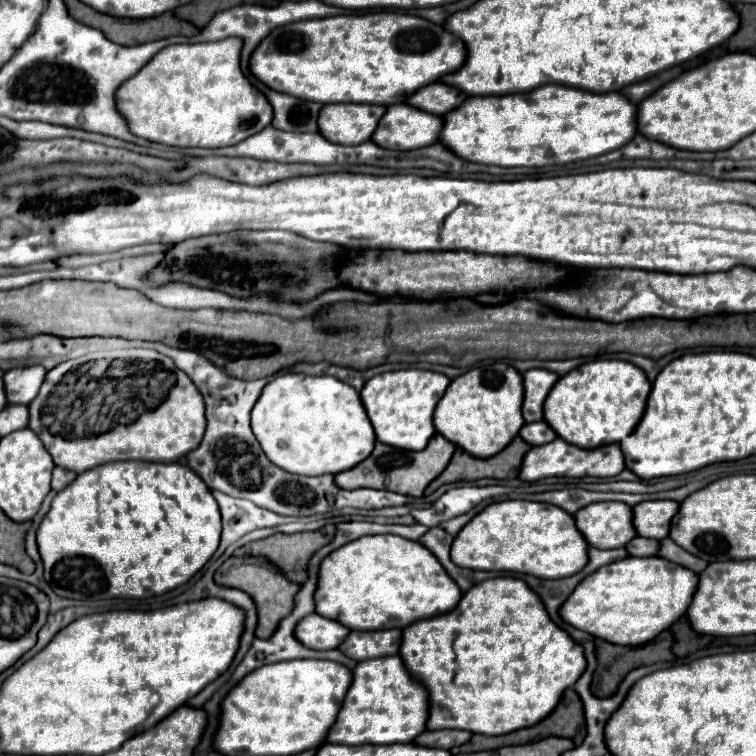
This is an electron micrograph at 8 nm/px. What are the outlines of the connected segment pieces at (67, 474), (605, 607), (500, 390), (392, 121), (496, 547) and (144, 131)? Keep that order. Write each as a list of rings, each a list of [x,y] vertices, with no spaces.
[[[55,468],[55,470],[53,470],[51,488],[53,488],[55,492],[59,492],[59,490],[63,490],[69,482],[73,482],[75,478],[77,478],[75,472],[71,472],[71,470],[63,470],[63,468]]]
[[[629,556],[625,560],[617,560],[607,566],[601,566],[597,572],[587,576],[575,588],[575,592],[567,598],[567,602],[561,606],[561,618],[565,622],[569,622],[571,626],[575,626],[583,632],[589,632],[597,638],[603,638],[611,644],[639,646],[639,644],[651,642],[657,634],[661,634],[663,630],[673,626],[687,612],[687,608],[693,602],[697,584],[699,584],[699,574],[695,574],[675,562],[669,562],[661,556],[653,556],[653,558]]]
[[[495,362],[489,366],[471,368],[457,376],[447,386],[443,398],[435,406],[435,430],[449,442],[457,444],[471,456],[489,456],[479,452],[501,452],[525,424],[521,416],[523,404],[523,376],[513,366]]]
[[[393,104],[381,118],[373,142],[391,150],[417,150],[437,144],[443,130],[443,118],[411,104]]]
[[[503,500],[489,504],[455,536],[451,560],[461,568],[471,570],[567,578],[587,566],[589,544],[577,530],[575,518],[563,508],[529,500]]]
[[[225,38],[203,44],[171,44],[163,48],[151,64],[145,64],[139,74],[123,82],[117,92],[117,108],[127,118],[135,136],[151,142],[181,146],[181,148],[223,148],[239,144],[239,140],[253,136],[273,120],[273,108],[263,92],[259,92],[241,72],[241,38]]]

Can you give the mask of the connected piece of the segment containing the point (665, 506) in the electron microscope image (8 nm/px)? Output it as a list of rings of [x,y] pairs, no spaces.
[[[651,500],[633,506],[635,530],[639,536],[663,540],[669,536],[671,520],[677,514],[679,504],[675,500]]]

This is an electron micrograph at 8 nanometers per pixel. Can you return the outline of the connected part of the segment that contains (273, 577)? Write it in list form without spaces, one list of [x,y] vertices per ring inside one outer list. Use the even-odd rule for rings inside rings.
[[[231,556],[215,572],[215,582],[221,584],[221,586],[239,588],[239,590],[247,592],[255,600],[257,612],[259,612],[259,624],[257,624],[257,630],[255,630],[257,638],[271,638],[273,636],[273,632],[277,630],[279,622],[293,612],[295,594],[301,588],[299,584],[287,580],[279,568],[275,568],[271,562],[267,562],[265,558],[259,558],[259,556],[247,556],[247,558]]]

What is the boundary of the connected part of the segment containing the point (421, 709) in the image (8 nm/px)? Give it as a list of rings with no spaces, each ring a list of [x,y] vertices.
[[[385,656],[359,662],[353,670],[353,684],[339,710],[337,722],[329,730],[327,742],[333,744],[393,744],[413,742],[427,730],[429,692],[407,670],[399,656]]]

